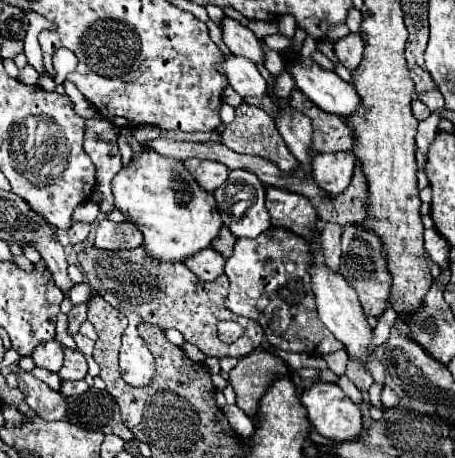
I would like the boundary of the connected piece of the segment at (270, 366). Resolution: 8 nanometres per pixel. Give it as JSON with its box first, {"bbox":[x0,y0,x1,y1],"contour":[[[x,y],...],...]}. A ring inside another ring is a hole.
{"bbox":[229,349,287,417],"contour":[[[255,349],[251,355],[241,357],[239,363],[229,371],[229,383],[237,393],[237,405],[249,417],[255,417],[259,397],[263,397],[269,383],[277,375],[285,375],[285,371],[287,365],[263,349]]]}

